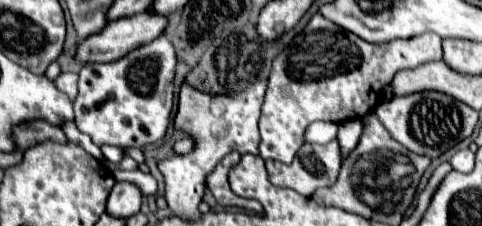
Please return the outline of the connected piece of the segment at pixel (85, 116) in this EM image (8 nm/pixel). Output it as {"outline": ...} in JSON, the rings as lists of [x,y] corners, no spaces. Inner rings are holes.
{"outline":[[[165,35],[155,41],[127,53],[123,59],[111,63],[87,63],[79,71],[79,93],[75,97],[75,125],[81,133],[87,133],[95,145],[143,147],[163,139],[169,127],[169,115],[173,107],[173,75],[177,55]]]}

